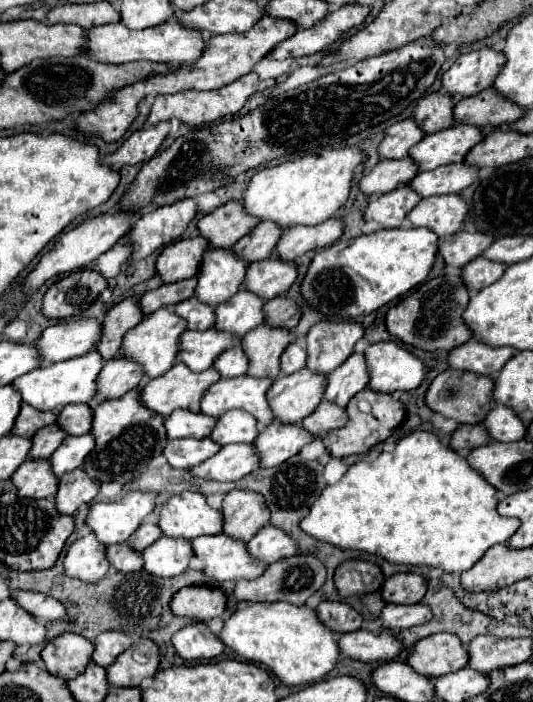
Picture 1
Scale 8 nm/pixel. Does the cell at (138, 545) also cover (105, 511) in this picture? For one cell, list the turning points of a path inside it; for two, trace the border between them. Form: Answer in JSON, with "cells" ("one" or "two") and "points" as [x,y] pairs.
{"cells":"two","points":[[125,543],[125,541],[129,537],[131,537],[131,535],[140,527],[143,519],[153,511],[156,511]]}

